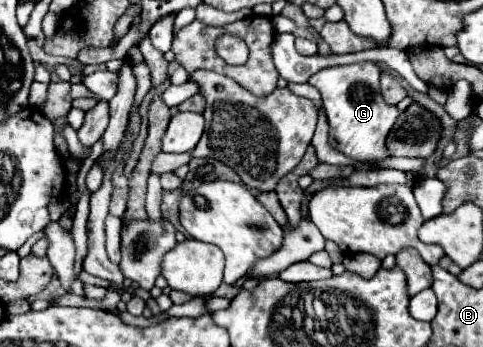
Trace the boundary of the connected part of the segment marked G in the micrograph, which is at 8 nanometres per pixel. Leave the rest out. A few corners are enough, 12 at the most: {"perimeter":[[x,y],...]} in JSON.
{"perimeter":[[375,62],[323,68],[329,144],[359,162],[389,158],[399,110]]}

